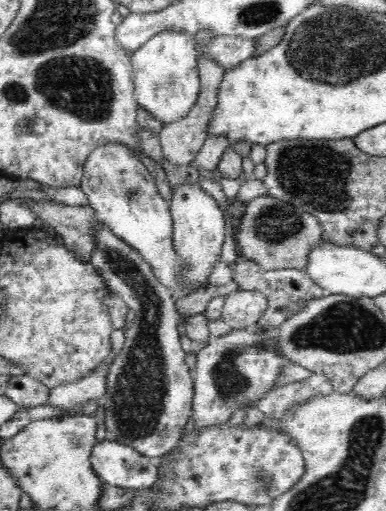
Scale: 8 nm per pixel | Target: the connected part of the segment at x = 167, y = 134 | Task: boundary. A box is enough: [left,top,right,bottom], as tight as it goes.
[158,58,226,164]

